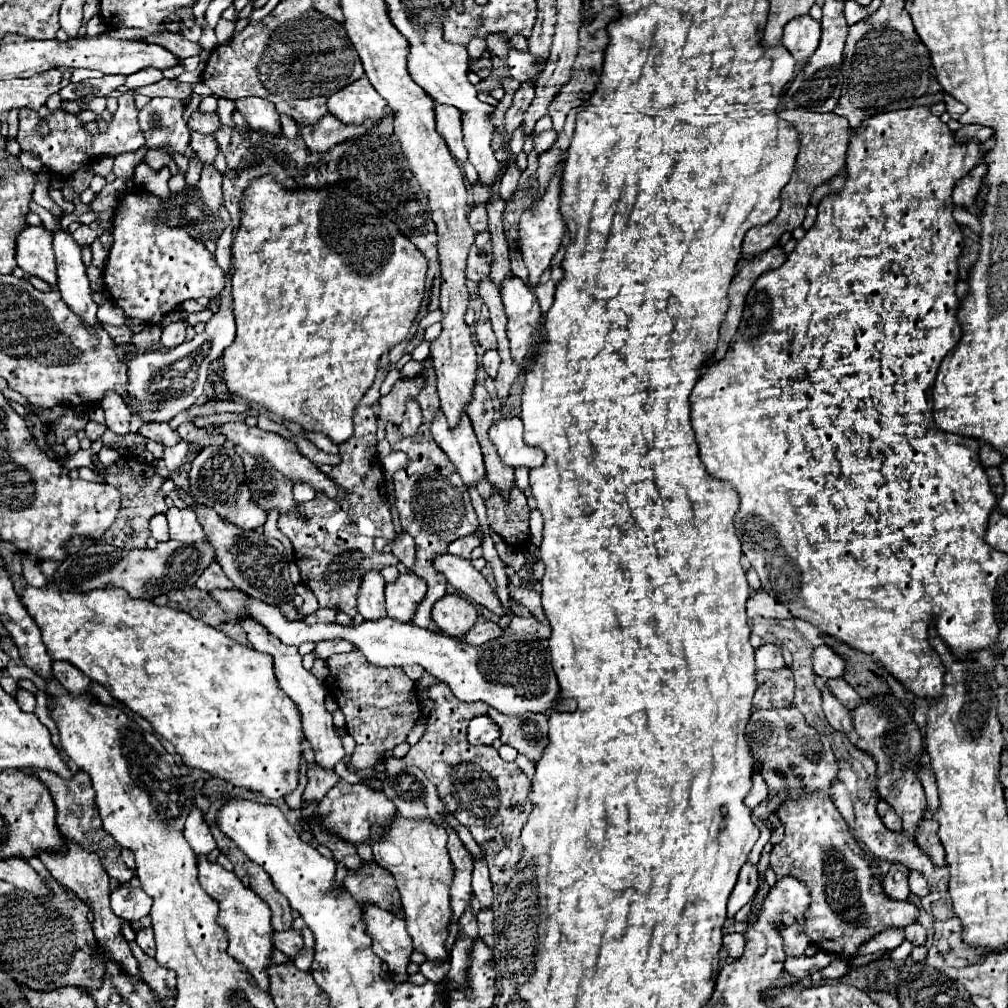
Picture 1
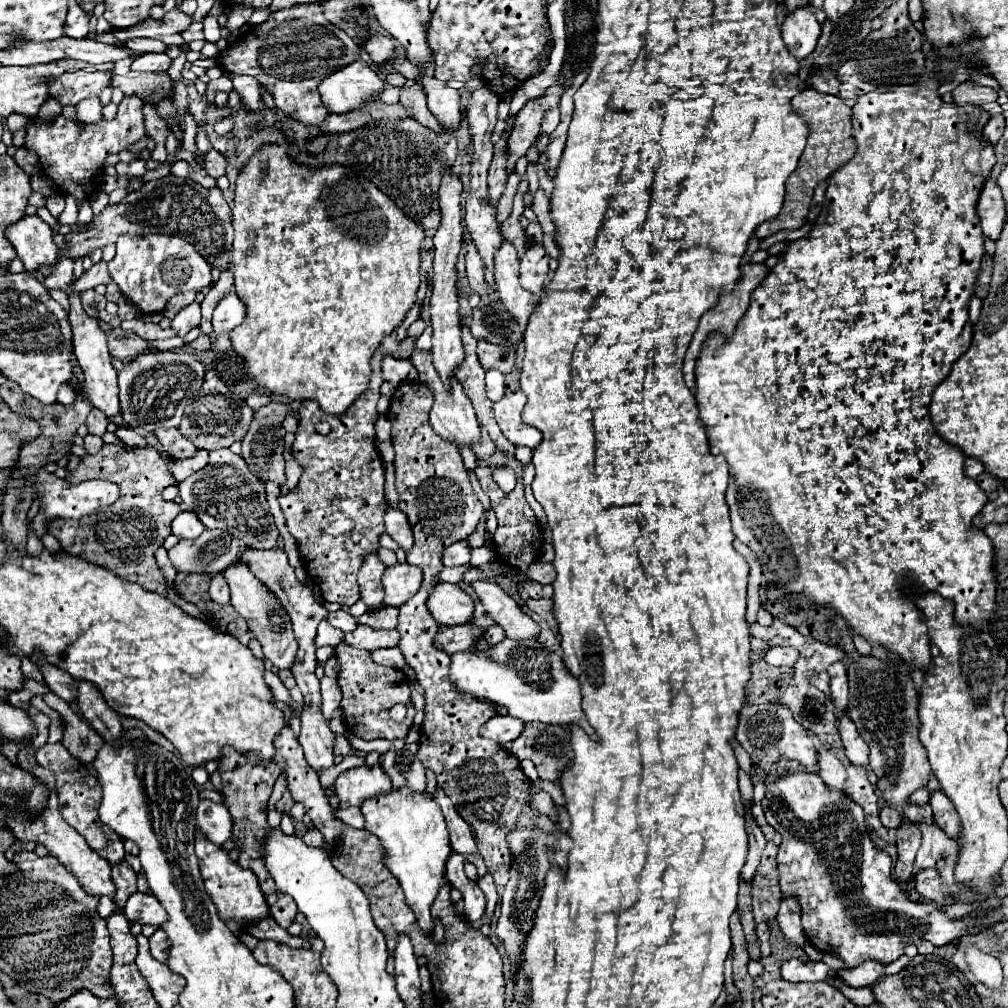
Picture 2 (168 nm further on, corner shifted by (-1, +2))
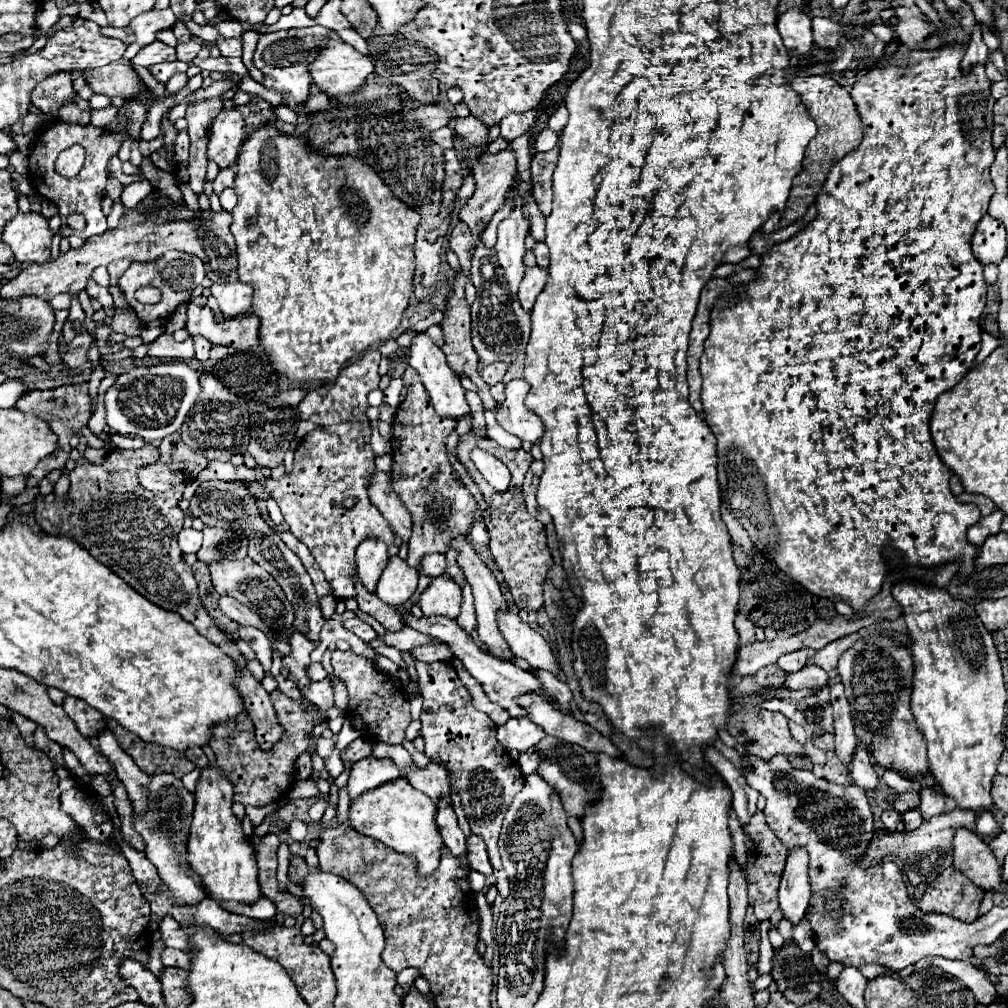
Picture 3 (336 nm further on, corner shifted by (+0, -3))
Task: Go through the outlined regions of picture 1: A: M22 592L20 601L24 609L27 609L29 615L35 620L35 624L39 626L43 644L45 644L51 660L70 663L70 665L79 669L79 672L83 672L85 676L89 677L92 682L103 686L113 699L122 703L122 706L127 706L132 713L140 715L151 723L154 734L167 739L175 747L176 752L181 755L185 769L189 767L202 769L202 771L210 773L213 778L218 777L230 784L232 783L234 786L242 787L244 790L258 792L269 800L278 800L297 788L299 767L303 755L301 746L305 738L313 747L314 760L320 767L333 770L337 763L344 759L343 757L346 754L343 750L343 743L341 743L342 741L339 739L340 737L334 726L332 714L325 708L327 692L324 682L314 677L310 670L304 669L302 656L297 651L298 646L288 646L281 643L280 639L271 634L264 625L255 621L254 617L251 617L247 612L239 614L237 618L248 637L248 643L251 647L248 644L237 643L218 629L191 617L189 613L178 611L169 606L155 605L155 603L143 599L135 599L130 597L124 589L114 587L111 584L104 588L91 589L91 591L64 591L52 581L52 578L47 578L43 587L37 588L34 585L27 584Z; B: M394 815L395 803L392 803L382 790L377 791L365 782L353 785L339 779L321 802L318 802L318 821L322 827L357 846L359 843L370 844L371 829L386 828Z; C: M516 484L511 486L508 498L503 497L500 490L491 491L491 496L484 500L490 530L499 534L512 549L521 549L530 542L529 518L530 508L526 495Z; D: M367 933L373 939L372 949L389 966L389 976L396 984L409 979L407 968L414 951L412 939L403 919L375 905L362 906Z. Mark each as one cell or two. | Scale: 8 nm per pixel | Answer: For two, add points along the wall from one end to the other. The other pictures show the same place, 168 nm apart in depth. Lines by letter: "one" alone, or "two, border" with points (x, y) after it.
A: two, border (251, 646), (267, 653), (273, 659), (273, 671), (278, 686), (298, 708), (304, 738)
B: one
C: one
D: one

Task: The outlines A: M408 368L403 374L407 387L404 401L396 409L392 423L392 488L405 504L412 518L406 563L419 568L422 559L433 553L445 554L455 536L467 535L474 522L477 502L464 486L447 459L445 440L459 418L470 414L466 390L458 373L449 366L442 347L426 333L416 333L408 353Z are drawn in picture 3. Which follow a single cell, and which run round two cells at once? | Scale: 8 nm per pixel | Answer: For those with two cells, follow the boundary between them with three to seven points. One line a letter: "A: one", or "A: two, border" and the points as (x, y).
A: two, border (409, 367), (418, 374), (434, 409), (439, 414), (448, 415), (457, 420)

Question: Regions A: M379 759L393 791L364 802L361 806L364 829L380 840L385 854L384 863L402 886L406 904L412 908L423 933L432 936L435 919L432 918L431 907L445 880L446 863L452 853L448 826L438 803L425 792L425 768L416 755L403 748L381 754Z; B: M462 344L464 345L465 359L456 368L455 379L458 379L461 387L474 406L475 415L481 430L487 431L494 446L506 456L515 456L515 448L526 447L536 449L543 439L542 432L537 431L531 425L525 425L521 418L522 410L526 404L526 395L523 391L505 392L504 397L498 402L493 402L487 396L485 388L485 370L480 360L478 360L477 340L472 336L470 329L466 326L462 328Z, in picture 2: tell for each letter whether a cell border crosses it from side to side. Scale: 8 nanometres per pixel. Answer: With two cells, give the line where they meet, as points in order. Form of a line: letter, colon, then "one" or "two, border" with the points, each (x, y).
A: two, border (393, 790), (410, 788), (418, 792), (424, 792)
B: two, border (493, 402), (491, 407), (493, 418), (503, 435), (515, 447)

